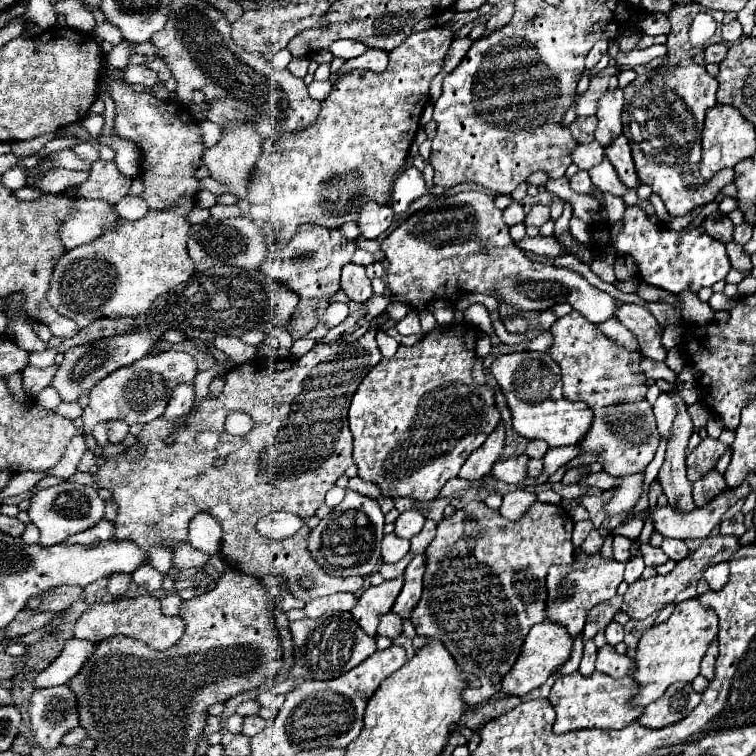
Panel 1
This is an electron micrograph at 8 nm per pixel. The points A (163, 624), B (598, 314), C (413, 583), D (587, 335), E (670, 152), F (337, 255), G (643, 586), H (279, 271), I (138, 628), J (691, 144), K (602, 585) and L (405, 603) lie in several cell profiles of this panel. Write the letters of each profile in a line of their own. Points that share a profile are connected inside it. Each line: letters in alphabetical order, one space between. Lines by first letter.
A I
B
C L
D
E J
F H
G
K

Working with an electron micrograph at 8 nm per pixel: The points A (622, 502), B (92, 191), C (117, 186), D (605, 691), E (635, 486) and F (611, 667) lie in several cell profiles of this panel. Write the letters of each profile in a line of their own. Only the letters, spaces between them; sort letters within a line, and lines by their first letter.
A E
B C
D
F

